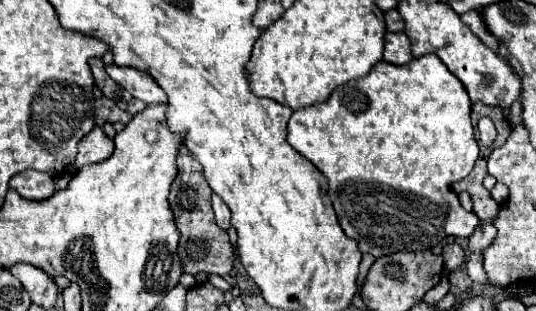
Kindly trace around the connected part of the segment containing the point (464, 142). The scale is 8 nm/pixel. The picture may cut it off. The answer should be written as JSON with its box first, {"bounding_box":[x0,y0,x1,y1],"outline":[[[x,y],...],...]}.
{"bounding_box":[288,54,480,258],"outline":[[[428,54],[422,58],[412,58],[412,62],[408,62],[404,66],[394,66],[386,60],[380,60],[364,78],[356,78],[356,80],[350,80],[350,82],[338,86],[326,102],[318,102],[318,104],[306,106],[302,110],[296,110],[288,122],[288,144],[296,152],[300,152],[304,158],[308,158],[328,178],[328,182],[330,182],[328,196],[338,214],[338,222],[340,222],[344,234],[358,242],[358,248],[362,254],[372,254],[374,258],[380,258],[384,254],[392,254],[398,250],[412,250],[412,252],[414,250],[430,250],[432,246],[442,244],[448,236],[468,238],[480,226],[480,218],[473,211],[464,210],[458,202],[458,194],[452,190],[452,184],[466,178],[472,172],[474,162],[478,160],[478,144],[474,140],[474,128],[470,122],[470,106],[472,106],[472,102],[468,98],[468,92],[464,90],[460,80],[456,80],[456,76],[452,76],[452,72],[448,72],[448,68],[444,68],[444,62],[438,56]]]}

